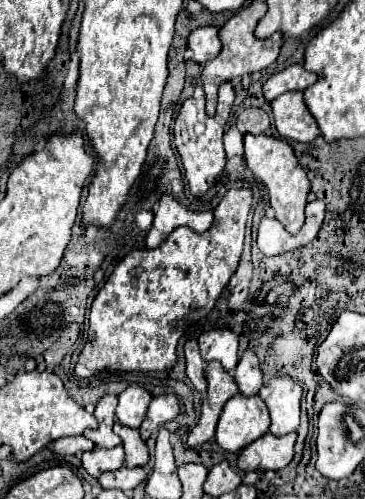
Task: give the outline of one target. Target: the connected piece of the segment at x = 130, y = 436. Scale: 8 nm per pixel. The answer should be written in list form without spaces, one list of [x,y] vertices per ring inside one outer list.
[[[115,423],[113,431],[121,437],[125,449],[125,467],[143,467],[149,461],[149,451],[145,441],[139,437],[137,429],[129,429],[125,425]]]

